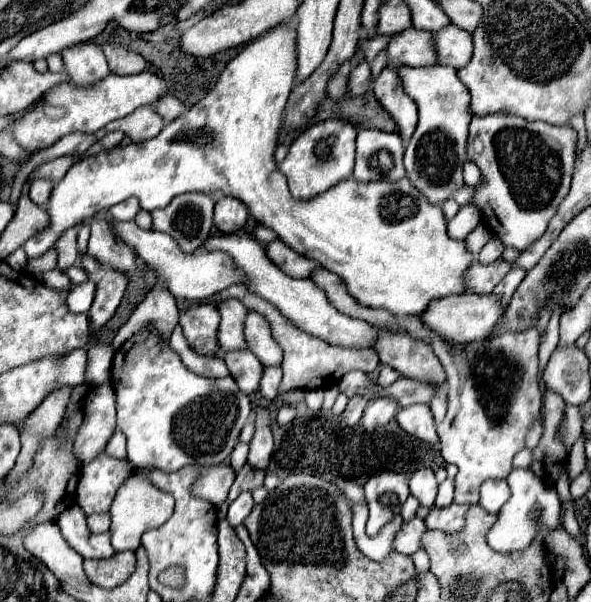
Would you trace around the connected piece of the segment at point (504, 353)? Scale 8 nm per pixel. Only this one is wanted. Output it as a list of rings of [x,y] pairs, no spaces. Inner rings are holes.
[[[317,269],[311,279],[327,293],[329,301],[341,313],[369,321],[373,327],[379,329],[405,331],[413,339],[431,345],[447,373],[449,385],[449,411],[443,423],[437,425],[437,433],[441,439],[441,455],[447,463],[459,467],[459,473],[455,477],[455,501],[461,505],[477,503],[481,483],[487,479],[505,479],[511,473],[511,461],[515,453],[525,447],[525,435],[529,427],[537,419],[541,419],[543,395],[537,381],[539,331],[531,327],[527,331],[507,331],[503,335],[489,337],[487,341],[453,345],[451,341],[437,337],[437,333],[425,327],[421,317],[397,317],[383,309],[361,307],[347,293],[341,277],[327,269]]]

